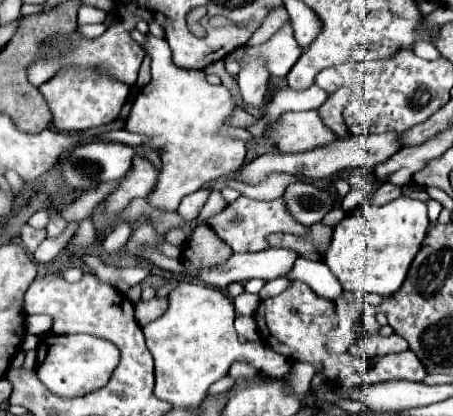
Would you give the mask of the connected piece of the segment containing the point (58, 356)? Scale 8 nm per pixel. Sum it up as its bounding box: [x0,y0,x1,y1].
[35,334,119,398]

